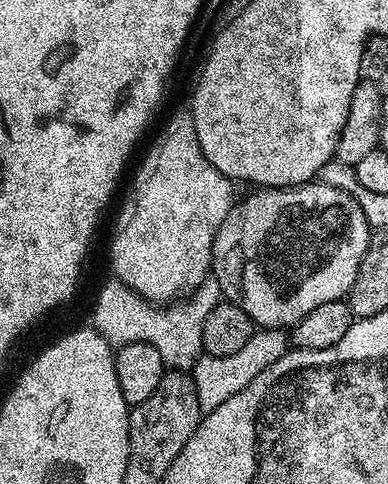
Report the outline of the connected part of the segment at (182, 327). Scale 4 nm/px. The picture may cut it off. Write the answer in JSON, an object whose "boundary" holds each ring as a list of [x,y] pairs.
{"boundary":[[[113,277],[97,295],[91,325],[114,349],[142,341],[144,344],[155,346],[166,368],[173,371],[187,371],[203,353],[203,323],[222,299],[221,286],[215,279],[209,277],[194,291],[190,298],[191,303],[183,301],[178,305],[164,307],[152,305],[141,295],[135,294],[125,283]]]}

